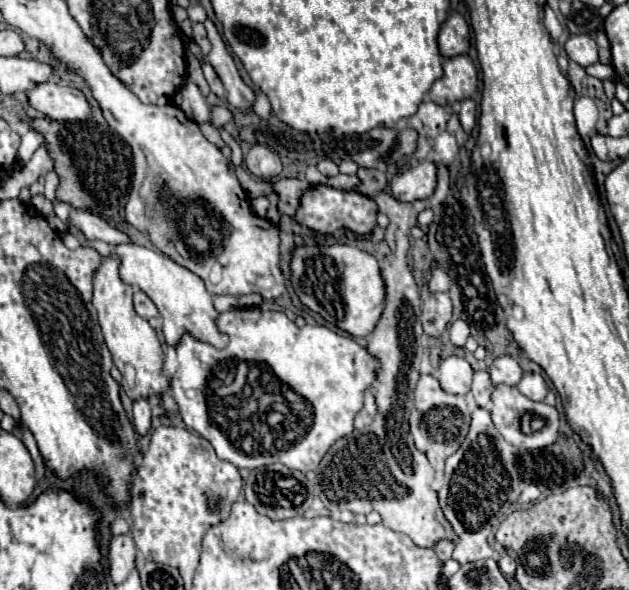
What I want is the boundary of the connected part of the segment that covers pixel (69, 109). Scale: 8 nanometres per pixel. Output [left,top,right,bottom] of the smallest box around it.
[27,82,91,122]

